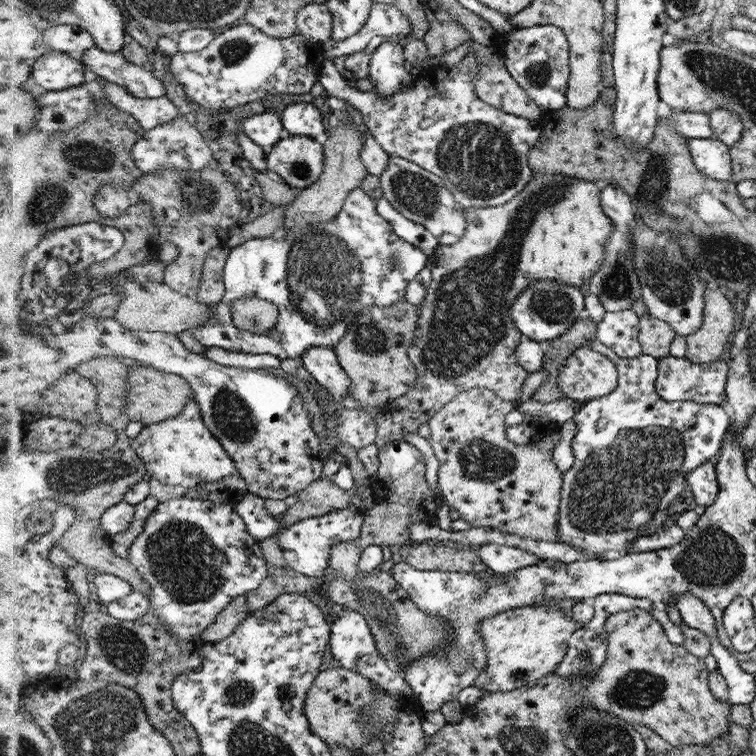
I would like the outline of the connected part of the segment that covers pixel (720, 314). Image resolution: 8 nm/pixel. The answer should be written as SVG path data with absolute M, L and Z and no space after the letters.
M719 287L709 288L707 307L703 310L703 326L695 334L685 337L687 342L686 358L696 364L710 363L718 360L718 356L726 350L728 336L734 332L734 308L730 300L722 294Z

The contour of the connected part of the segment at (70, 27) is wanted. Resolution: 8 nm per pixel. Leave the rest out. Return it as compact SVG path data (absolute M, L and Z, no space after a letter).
M53 24L45 30L48 44L54 51L64 51L75 56L97 46L94 35L79 24Z

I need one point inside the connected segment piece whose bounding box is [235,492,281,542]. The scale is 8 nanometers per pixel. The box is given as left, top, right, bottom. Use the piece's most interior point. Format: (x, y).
(261, 523)

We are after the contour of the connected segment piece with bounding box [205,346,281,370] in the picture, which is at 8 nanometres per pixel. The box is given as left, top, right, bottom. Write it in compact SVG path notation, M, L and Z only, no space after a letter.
M207 347L206 356L212 360L236 368L250 368L265 370L265 368L280 367L281 360L272 354L252 354L240 351L231 351L222 347Z

